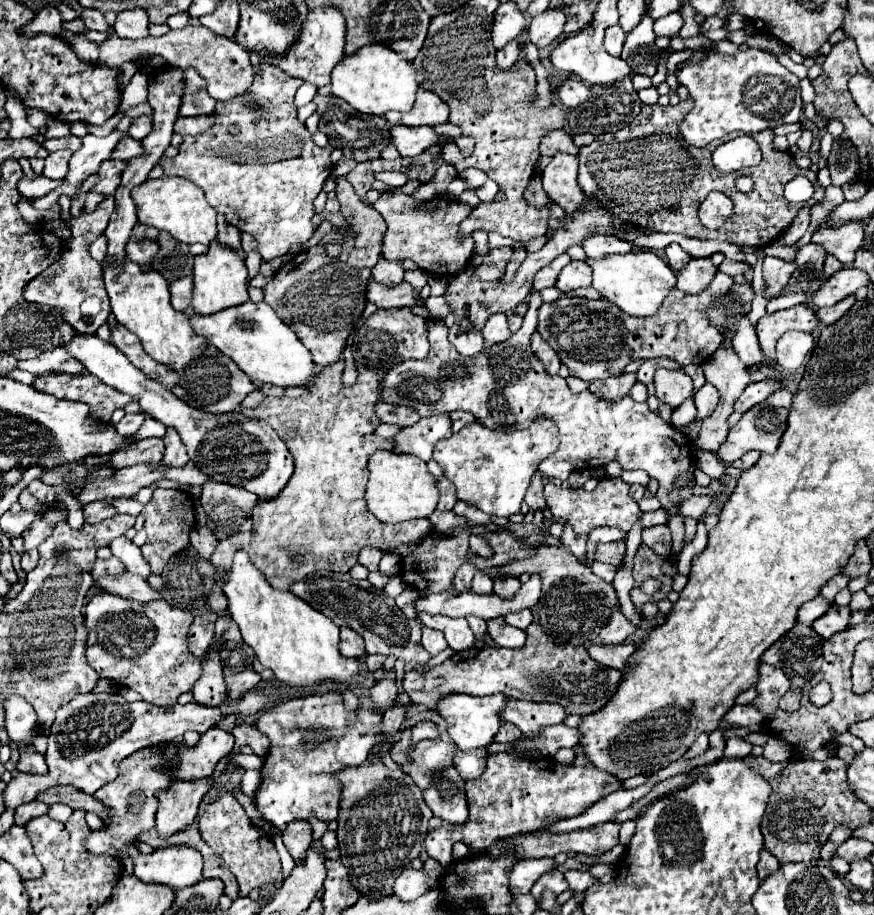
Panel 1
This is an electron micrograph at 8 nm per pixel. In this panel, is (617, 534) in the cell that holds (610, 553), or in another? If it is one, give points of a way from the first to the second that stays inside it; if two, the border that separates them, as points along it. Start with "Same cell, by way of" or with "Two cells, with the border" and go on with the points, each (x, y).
Two cells, with the border (593, 561), (595, 547), (598, 542), (610, 543), (620, 540), (625, 541)

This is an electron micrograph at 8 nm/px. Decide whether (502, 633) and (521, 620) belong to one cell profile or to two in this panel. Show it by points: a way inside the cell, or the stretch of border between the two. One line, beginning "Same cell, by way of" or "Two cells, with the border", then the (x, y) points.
Two cells, with the border (504, 617), (507, 623), (510, 623), (512, 626), (515, 626), (520, 630), (526, 631)

